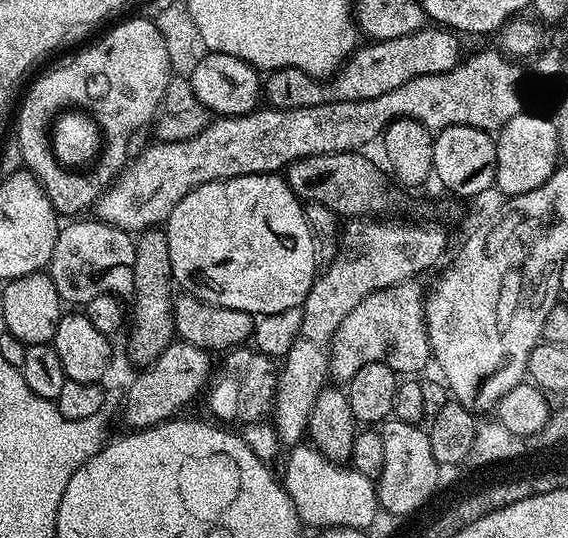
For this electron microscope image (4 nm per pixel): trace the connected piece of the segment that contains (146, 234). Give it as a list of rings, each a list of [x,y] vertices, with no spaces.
[[[151,228],[141,231],[134,238],[134,316],[132,328],[128,338],[128,356],[136,363],[136,366],[147,366],[162,354],[162,350],[173,341],[174,338],[174,300],[176,290],[170,287],[172,275],[170,273],[170,257],[168,256],[168,240],[166,231],[162,228]]]

